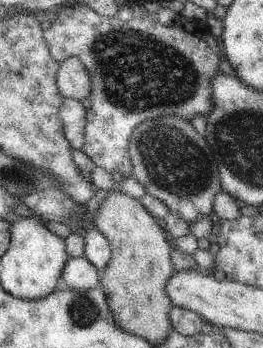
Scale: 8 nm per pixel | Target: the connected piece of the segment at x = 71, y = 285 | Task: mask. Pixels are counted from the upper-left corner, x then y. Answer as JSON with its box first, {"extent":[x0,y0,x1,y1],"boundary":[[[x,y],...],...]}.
{"extent":[58,255,101,289],"boundary":[[[84,255],[77,258],[71,258],[63,275],[59,279],[58,289],[101,289],[100,285],[101,271],[99,271]]]}

